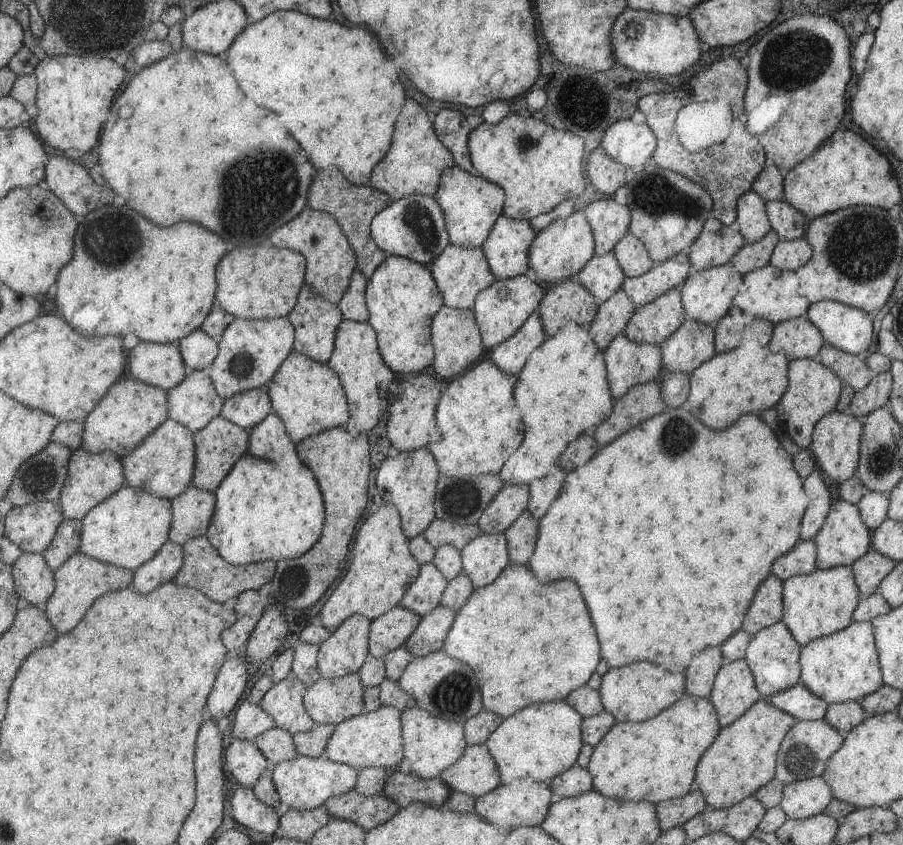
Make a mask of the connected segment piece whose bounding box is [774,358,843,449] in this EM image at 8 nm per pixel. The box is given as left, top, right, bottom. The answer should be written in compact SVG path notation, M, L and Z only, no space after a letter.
M816 358L791 359L787 365L788 383L785 392L777 401L775 410L778 419L783 422L787 434L800 449L809 449L815 423L827 413L836 410L836 404L842 389L842 382L836 375L823 367Z

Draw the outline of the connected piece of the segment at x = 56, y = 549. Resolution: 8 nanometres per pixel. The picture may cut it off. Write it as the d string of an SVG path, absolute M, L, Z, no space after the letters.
M66 519L61 523L52 545L44 552L49 566L57 570L69 557L79 552L82 547L84 522L77 519Z

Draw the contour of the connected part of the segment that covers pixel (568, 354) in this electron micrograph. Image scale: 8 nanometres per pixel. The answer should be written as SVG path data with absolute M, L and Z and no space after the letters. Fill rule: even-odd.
M567 323L553 336L547 336L527 358L525 366L519 374L513 378L513 406L517 408L517 418L521 418L521 446L509 458L505 458L505 464L501 464L499 476L504 485L526 484L528 488L528 503L526 509L539 520L553 498L557 498L561 490L561 482L565 472L559 468L559 450L567 440L573 440L577 434L588 433L589 426L597 426L602 423L612 411L614 400L610 395L606 370L604 365L604 351L600 351L591 340L588 325ZM565 428L567 436L565 440L557 442L553 446L553 452L549 454L549 434L559 434L559 430Z

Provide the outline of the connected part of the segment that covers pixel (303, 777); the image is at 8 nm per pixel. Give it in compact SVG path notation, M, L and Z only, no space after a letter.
M297 755L293 760L278 762L274 770L274 781L279 791L280 802L290 809L308 811L324 804L328 798L345 794L354 788L357 770L345 763L334 763L321 757Z

